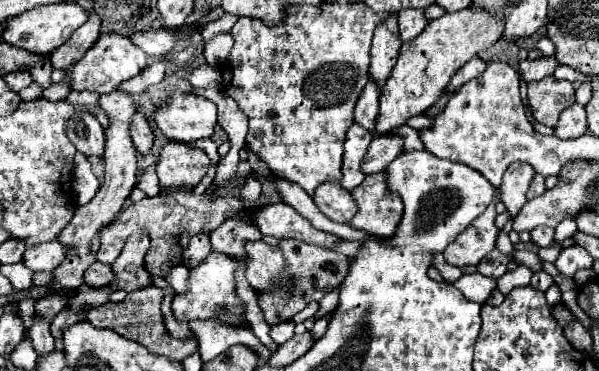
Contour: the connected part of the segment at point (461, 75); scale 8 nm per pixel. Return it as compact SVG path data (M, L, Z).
M478 57L470 59L462 69L458 69L458 73L456 73L456 75L452 77L452 81L448 83L448 89L446 89L446 91L456 91L456 89L460 89L466 81L478 77L484 69L486 69L486 63L484 63L482 59L478 59Z

